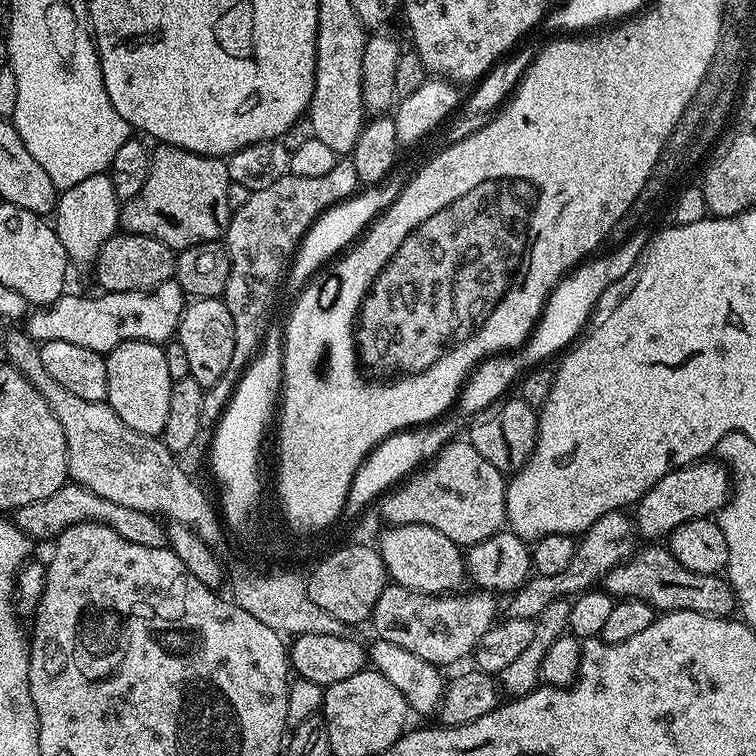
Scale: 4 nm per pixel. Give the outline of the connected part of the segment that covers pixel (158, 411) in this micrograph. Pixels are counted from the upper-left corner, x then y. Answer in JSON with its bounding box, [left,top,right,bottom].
[106,340,172,437]

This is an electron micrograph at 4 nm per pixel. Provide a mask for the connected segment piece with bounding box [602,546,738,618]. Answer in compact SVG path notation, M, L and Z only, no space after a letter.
M641 547L631 560L619 564L604 575L602 588L609 596L641 600L660 614L690 610L694 614L728 618L737 611L736 595L723 575L694 574L694 570L686 570L686 566L682 566L682 562L678 562L678 558L674 558L674 554L670 554L667 547L644 547Z

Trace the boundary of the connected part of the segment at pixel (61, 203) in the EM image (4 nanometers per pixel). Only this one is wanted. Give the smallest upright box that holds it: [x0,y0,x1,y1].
[54,172,122,265]

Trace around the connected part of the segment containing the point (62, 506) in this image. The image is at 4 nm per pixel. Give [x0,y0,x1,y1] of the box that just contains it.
[14,482,168,548]

